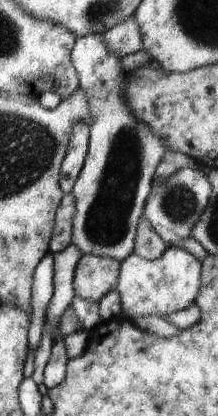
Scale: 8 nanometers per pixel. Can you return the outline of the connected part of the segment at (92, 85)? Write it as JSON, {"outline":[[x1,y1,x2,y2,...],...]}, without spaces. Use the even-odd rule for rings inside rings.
{"outline":[[101,35,76,38,71,61,78,75,78,89,85,93,85,99,89,101,87,107,91,113,91,125,84,165,71,191,75,201,75,215,71,225,73,231,70,245,75,245,83,255,110,256,122,262,134,253,137,225,151,191,155,169,167,153,167,143,159,135,153,135,153,131,131,113,129,105,125,103,125,89,121,87,125,83,126,73,123,73,121,60,109,51]]}

